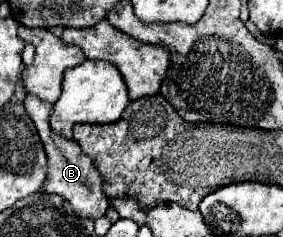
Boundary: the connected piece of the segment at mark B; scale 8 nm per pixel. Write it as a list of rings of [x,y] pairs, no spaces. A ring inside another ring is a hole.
[[[27,95],[23,105],[25,105],[29,117],[33,119],[33,123],[39,131],[39,137],[45,145],[45,153],[47,153],[47,159],[49,159],[49,173],[47,173],[47,179],[43,183],[43,191],[57,193],[57,195],[65,197],[71,203],[71,207],[75,209],[75,213],[81,215],[81,217],[97,219],[97,217],[105,215],[105,211],[109,207],[109,199],[103,193],[101,173],[95,169],[95,163],[89,161],[89,157],[85,153],[81,153],[81,147],[75,141],[65,139],[59,133],[53,133],[53,129],[49,127],[49,117],[51,117],[53,105],[41,101],[35,95]]]

